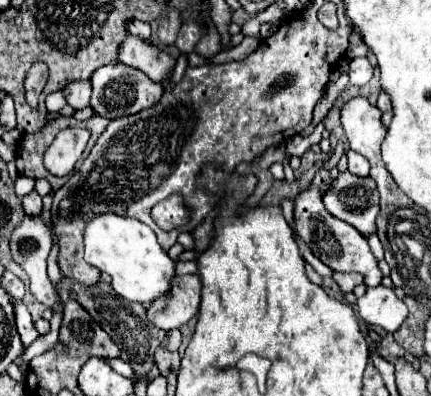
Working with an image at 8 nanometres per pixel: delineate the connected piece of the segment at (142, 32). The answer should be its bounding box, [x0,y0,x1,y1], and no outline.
[128,21,150,39]

